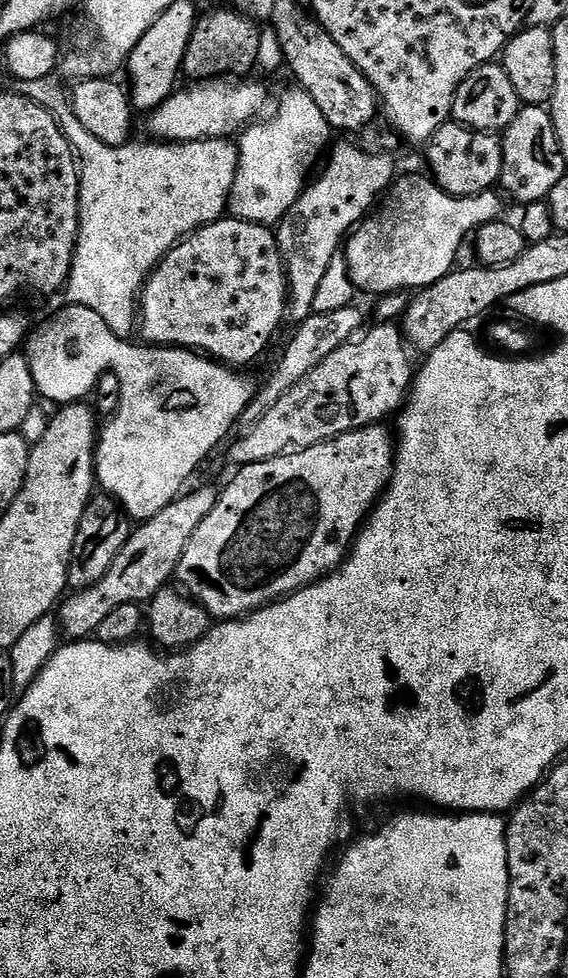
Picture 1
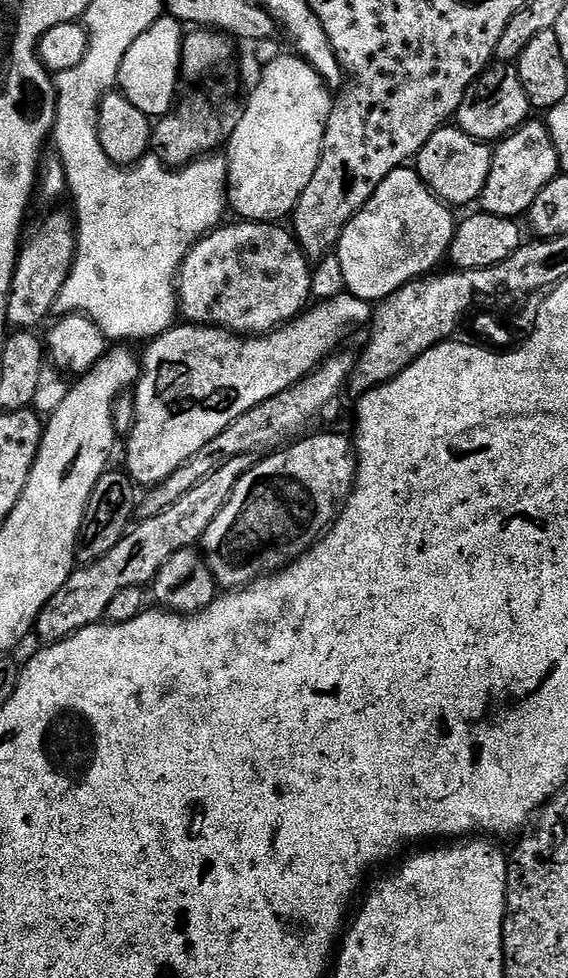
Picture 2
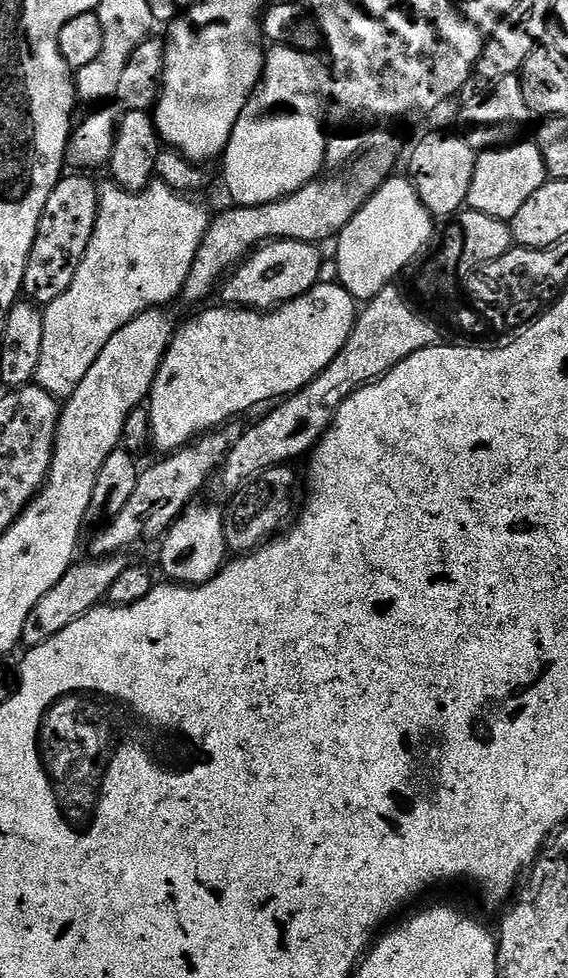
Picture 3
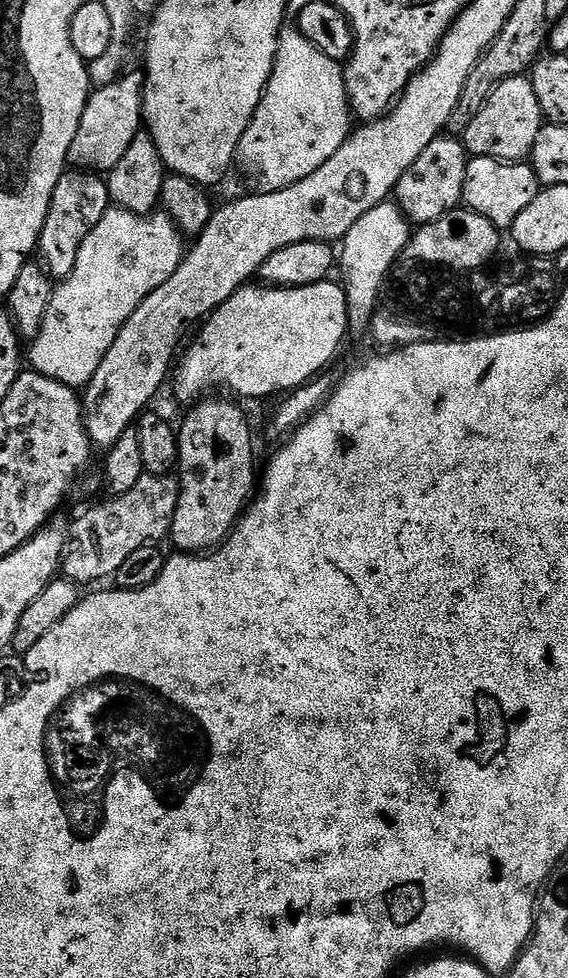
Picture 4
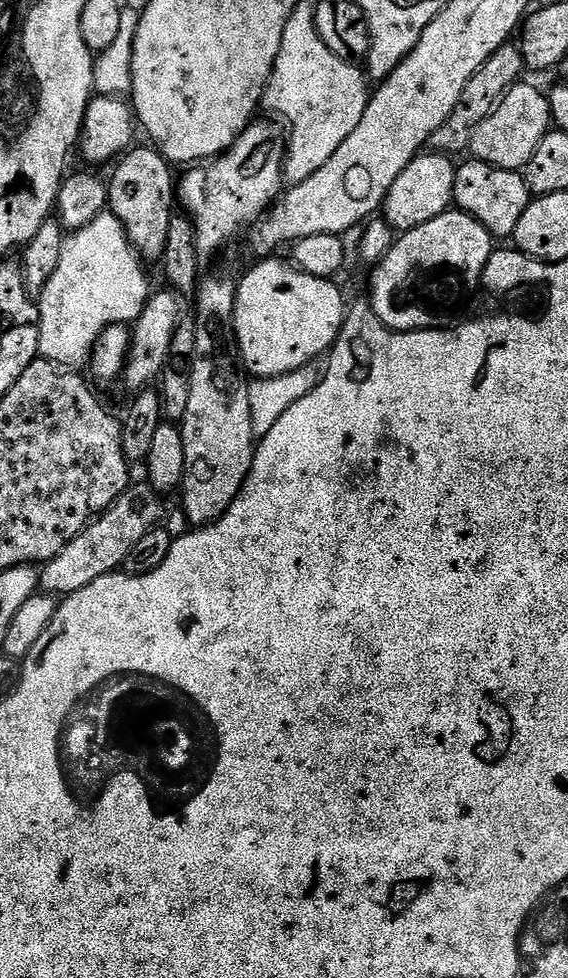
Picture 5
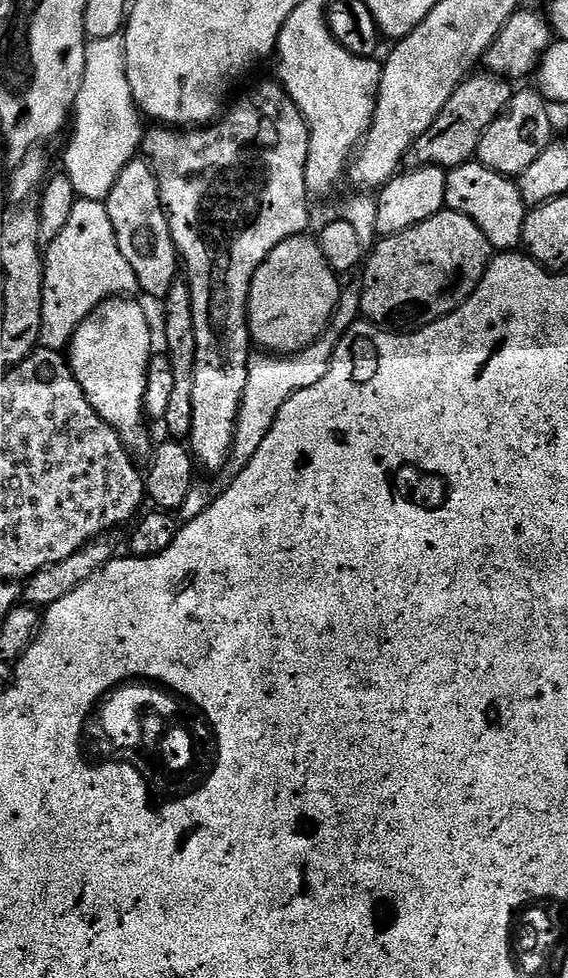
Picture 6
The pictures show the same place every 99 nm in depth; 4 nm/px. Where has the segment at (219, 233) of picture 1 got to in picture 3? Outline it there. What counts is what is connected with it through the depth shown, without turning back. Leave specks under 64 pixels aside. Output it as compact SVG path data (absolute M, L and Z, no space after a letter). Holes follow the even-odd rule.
M301 240L265 242L223 277L218 296L224 299L221 301L225 305L253 310L271 310L282 304L289 304L320 283L322 254L318 249L316 244L307 244Z

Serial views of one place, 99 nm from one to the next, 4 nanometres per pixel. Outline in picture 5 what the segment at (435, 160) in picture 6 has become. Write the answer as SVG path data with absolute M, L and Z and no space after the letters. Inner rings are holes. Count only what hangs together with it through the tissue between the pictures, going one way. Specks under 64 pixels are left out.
M509 42L494 50L490 59L480 67L478 74L474 74L470 82L466 82L466 90L462 90L462 98L458 106L454 106L454 114L450 114L450 118L446 118L446 122L442 122L438 130L434 130L430 141L431 151L441 154L457 154L456 152L465 151L478 122L482 122L482 118L486 118L500 105L503 96L518 83L523 77L520 75L525 75L525 72L519 43Z

